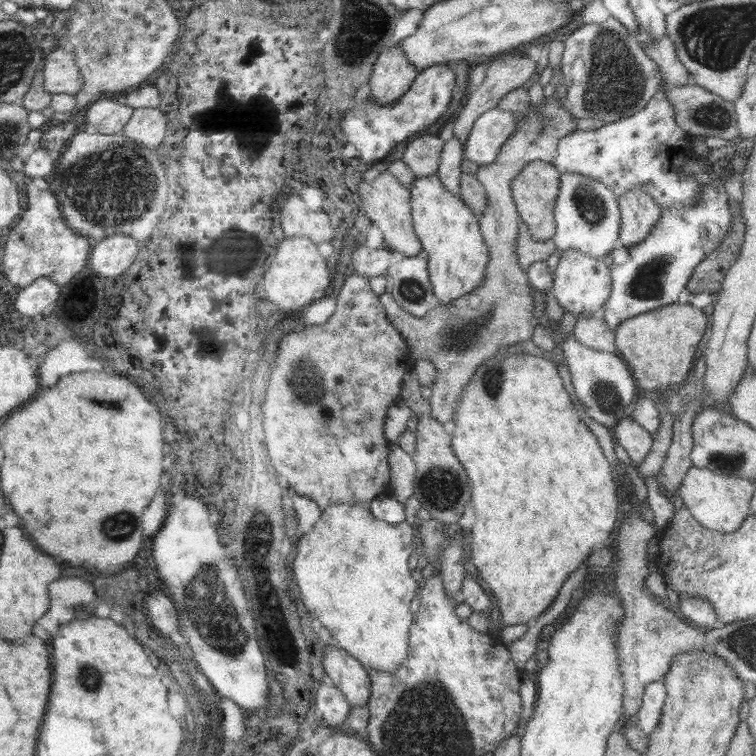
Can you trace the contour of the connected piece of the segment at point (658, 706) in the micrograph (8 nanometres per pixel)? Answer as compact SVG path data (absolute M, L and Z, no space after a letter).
M662 680L650 682L644 691L643 701L634 719L648 736L658 725L667 692Z

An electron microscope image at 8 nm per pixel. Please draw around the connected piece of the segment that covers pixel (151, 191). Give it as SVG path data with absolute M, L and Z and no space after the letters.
M92 130L76 133L66 149L56 156L51 174L50 190L62 206L65 223L84 236L94 234L94 238L106 238L110 234L126 234L136 240L146 240L154 224L158 224L158 216L162 216L162 208L154 204L158 192L166 188L162 164L154 160L154 152L123 134L105 135Z

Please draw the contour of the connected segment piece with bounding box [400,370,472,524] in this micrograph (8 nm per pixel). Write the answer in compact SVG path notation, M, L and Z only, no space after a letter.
M410 370L405 374L400 400L406 403L413 414L418 417L416 426L416 452L412 455L416 463L416 476L414 478L414 496L420 500L420 505L432 516L432 519L445 524L458 522L463 516L471 500L471 483L452 449L452 435L444 431L440 424L431 415L429 400L422 397L421 384L416 373Z

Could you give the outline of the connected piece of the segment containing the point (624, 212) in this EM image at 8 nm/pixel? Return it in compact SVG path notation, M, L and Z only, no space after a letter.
M630 189L619 196L621 214L620 246L630 248L640 244L661 217L658 203L644 189Z

